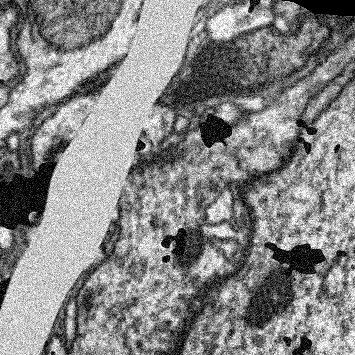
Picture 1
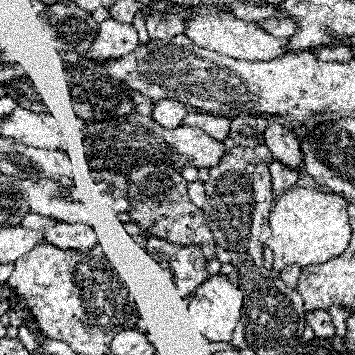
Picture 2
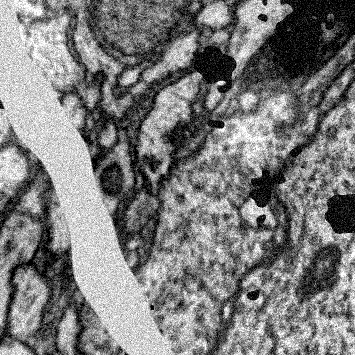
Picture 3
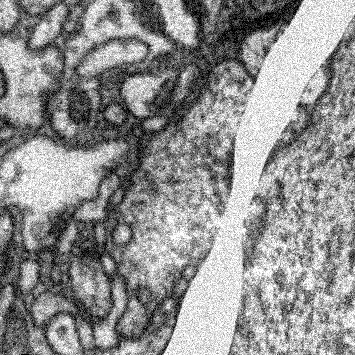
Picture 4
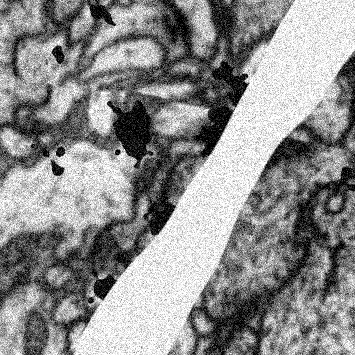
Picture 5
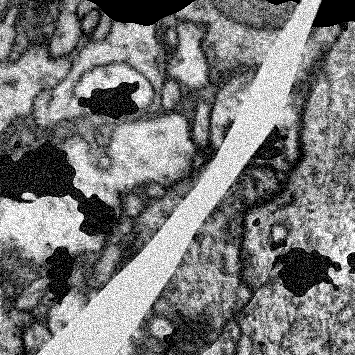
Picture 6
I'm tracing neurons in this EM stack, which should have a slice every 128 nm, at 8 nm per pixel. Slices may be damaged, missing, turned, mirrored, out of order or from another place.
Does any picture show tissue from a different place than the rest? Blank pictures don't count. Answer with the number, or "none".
2

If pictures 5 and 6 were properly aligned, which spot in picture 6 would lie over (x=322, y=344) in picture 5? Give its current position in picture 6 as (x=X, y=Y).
(x=303, y=344)

